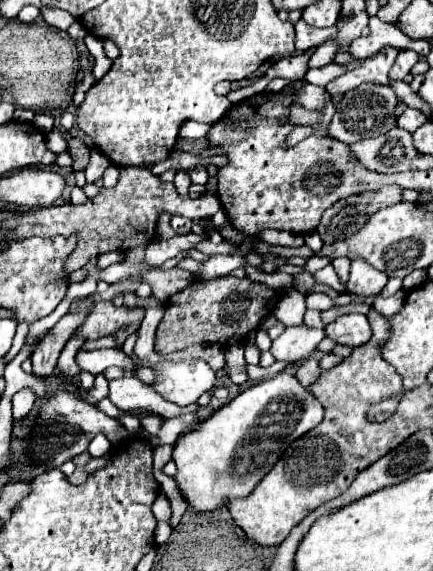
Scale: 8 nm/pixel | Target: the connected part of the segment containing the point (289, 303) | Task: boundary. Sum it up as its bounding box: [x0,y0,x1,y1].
[273,289,306,327]

